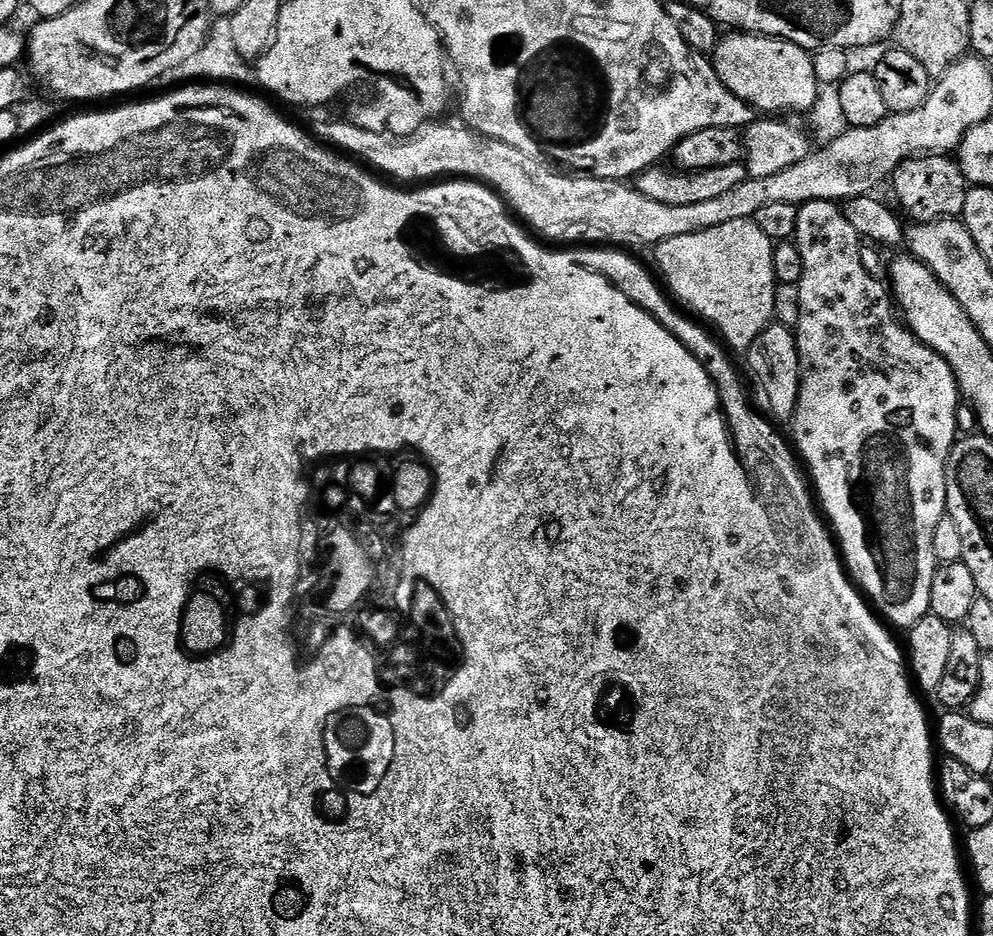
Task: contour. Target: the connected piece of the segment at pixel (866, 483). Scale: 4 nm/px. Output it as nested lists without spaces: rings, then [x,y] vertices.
[[[811,200],[799,205],[799,210],[794,243],[796,243],[796,252],[800,255],[800,280],[798,279],[800,313],[794,335],[800,363],[800,393],[796,403],[796,412],[790,421],[792,436],[796,439],[794,448],[799,455],[800,452],[804,455],[804,460],[808,463],[809,470],[812,471],[812,480],[816,483],[817,490],[820,491],[821,502],[824,503],[825,513],[823,512],[823,515],[830,521],[831,531],[838,541],[843,563],[851,579],[859,587],[860,584],[864,587],[863,595],[865,597],[868,595],[867,599],[873,605],[877,604],[875,607],[881,617],[885,616],[890,623],[897,624],[901,630],[907,630],[913,628],[923,616],[929,615],[932,611],[930,585],[934,582],[934,574],[938,567],[934,558],[934,529],[938,526],[938,522],[942,522],[948,510],[946,457],[952,453],[952,446],[958,439],[956,412],[962,407],[962,393],[948,363],[937,352],[930,350],[930,346],[923,344],[902,323],[885,281],[876,279],[867,272],[865,266],[862,266],[862,257],[859,253],[862,237],[858,234],[858,230],[854,230],[854,226],[850,226],[850,222],[846,222],[843,207],[835,200]]]

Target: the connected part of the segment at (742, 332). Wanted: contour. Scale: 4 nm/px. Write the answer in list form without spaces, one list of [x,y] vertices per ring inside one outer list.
[[[751,219],[726,222],[698,234],[682,234],[678,238],[663,240],[655,249],[660,263],[663,283],[672,287],[672,292],[684,304],[689,304],[700,316],[705,316],[724,335],[723,343],[740,354],[747,353],[754,338],[774,320],[776,297],[776,260],[772,257],[773,237],[762,234]]]

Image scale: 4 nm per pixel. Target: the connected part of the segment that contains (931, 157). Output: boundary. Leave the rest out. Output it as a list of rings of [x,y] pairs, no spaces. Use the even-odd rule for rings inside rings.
[[[917,154],[899,164],[890,177],[892,192],[896,195],[896,200],[900,203],[899,211],[905,217],[909,216],[909,221],[930,224],[933,220],[950,220],[963,217],[966,206],[966,194],[969,190],[969,182],[962,174],[959,163],[948,154]]]

